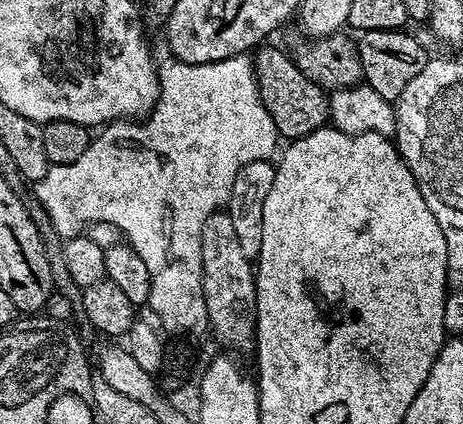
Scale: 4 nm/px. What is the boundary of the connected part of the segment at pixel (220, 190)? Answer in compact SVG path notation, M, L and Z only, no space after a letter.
M244 55L233 56L230 60L220 60L214 64L184 64L182 60L170 59L170 64L165 64L161 68L161 93L157 96L157 105L153 108L149 120L142 119L140 122L110 122L100 129L101 132L90 139L87 150L83 150L83 158L75 158L75 162L70 164L55 164L50 166L47 174L42 180L36 181L37 188L36 203L45 209L49 216L52 231L57 231L62 238L82 235L90 224L97 222L113 222L119 226L124 239L133 245L133 248L147 262L147 270L151 274L151 294L149 295L148 307L153 308L155 315L161 319L160 327L166 333L173 328L201 328L205 320L203 294L203 226L213 212L224 209L229 203L231 186L243 166L247 162L270 159L278 151L277 143L279 137L277 127L267 110L263 106L261 95L257 89L257 76L253 72L252 63Z

